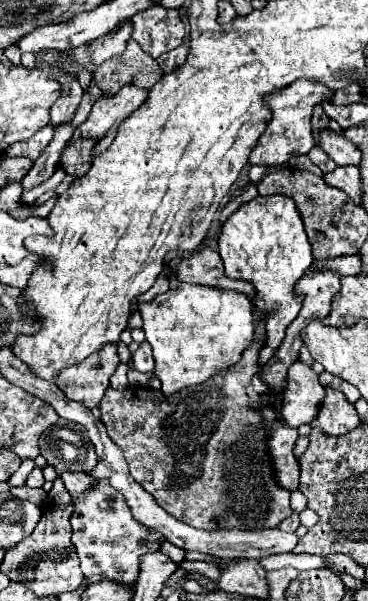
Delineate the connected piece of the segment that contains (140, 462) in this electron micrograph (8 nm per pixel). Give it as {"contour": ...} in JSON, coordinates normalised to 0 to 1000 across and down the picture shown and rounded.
{"contour":[[[880,448],[837,451],[810,468],[804,481],[826,491],[826,507],[717,614],[701,607],[701,584],[717,577],[717,537],[701,531],[690,567],[658,587],[647,607],[549,641],[500,647],[484,667],[473,661],[451,664],[440,651],[402,644],[348,644],[337,651],[293,644],[272,667],[272,697],[293,714],[293,727],[332,747],[364,800],[397,814],[451,854],[516,877],[565,884],[641,877],[728,880],[793,857],[788,817],[750,804],[723,747],[728,714],[712,700],[750,697],[750,684],[734,677],[712,684],[679,681],[668,641],[690,621],[707,621],[750,651],[777,644],[777,617],[810,597],[821,551],[842,534],[891,524],[897,504],[924,484],[924,454],[880,454]]]}

